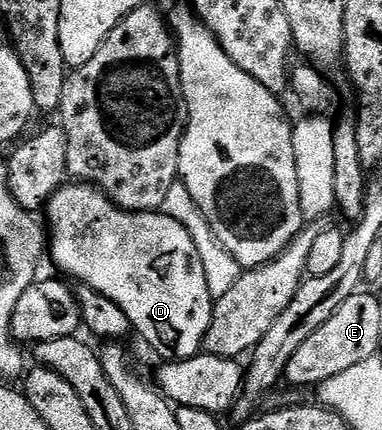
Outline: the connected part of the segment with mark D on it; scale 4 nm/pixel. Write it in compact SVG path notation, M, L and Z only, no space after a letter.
M82 182L64 183L63 187L58 188L47 201L46 212L47 220L45 219L45 224L49 229L49 260L52 260L61 271L68 272L72 276L72 278L70 277L72 281L80 280L78 282L80 285L97 290L105 298L117 302L117 306L121 306L121 310L125 310L125 314L137 336L139 332L140 338L160 356L158 358L160 361L188 360L200 355L203 339L209 330L209 322L211 321L213 294L209 290L209 282L205 282L205 266L201 266L201 254L197 250L193 238L189 238L189 230L185 230L185 226L181 226L181 222L169 218L166 212L162 210L157 212L126 212L123 208L116 206L105 193L100 192L94 185Z

